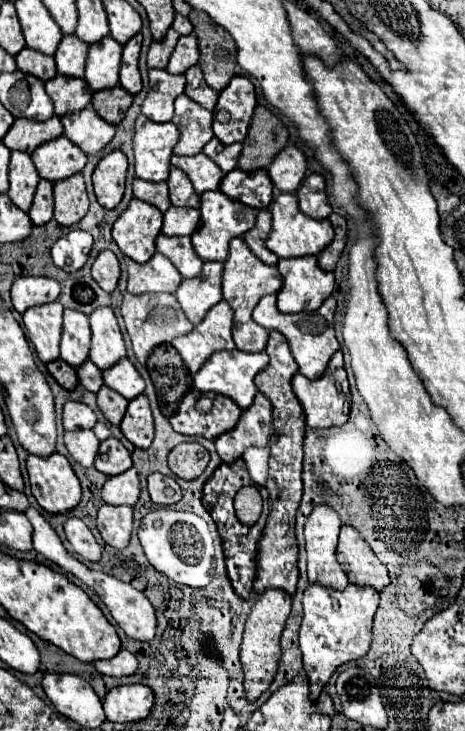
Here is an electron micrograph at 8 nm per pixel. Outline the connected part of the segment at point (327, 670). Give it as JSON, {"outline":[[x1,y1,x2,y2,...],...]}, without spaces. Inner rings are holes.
{"outline":[[310,583,304,591,304,617,300,627,300,651,304,671,310,681,310,699,316,701,338,665,360,659,368,653,372,641,372,617,378,609,378,591,374,587,348,585,344,591]]}

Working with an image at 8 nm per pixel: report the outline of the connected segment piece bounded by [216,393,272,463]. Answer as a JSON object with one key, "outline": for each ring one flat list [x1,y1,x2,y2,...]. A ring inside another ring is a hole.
{"outline":[[256,393,254,403,242,411,236,427,216,437,216,451,222,463,232,463,240,459,248,447,266,447,270,433,272,405,262,393]]}

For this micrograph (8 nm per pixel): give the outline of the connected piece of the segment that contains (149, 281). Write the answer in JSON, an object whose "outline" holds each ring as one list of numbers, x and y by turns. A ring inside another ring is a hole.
{"outline":[[154,253,154,257,146,263,136,263,130,257,126,257,126,265,128,265,128,293,134,295,156,291,174,293,182,281,178,269,168,261,168,257,160,253]]}

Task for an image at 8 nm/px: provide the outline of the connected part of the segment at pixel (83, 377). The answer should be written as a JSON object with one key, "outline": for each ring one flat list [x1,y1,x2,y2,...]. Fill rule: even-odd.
{"outline":[[90,359,84,361,84,363,76,369,76,373,78,373,80,383,82,383,88,391,92,391,92,393,96,393,96,391,104,385,104,381,102,381,102,371,100,371]]}

